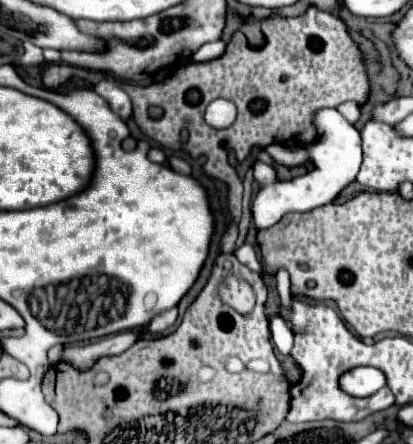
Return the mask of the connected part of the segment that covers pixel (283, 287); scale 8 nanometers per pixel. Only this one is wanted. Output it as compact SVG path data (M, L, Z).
M280 269L278 275L276 275L276 291L282 299L282 307L284 309L290 309L290 301L292 301L292 295L290 295L290 277L288 277L288 271Z

